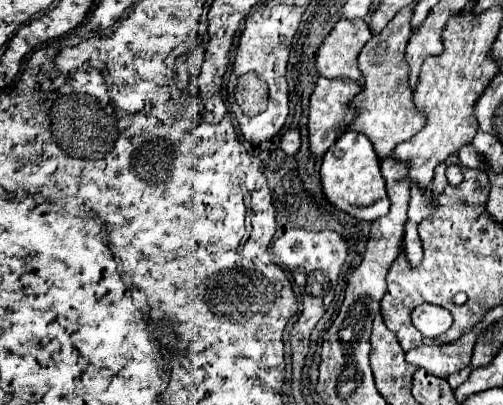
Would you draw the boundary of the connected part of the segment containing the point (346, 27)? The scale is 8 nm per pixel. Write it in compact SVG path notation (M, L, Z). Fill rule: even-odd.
M339 20L317 50L317 72L325 78L351 78L363 82L357 56L371 36L373 32L365 20Z

